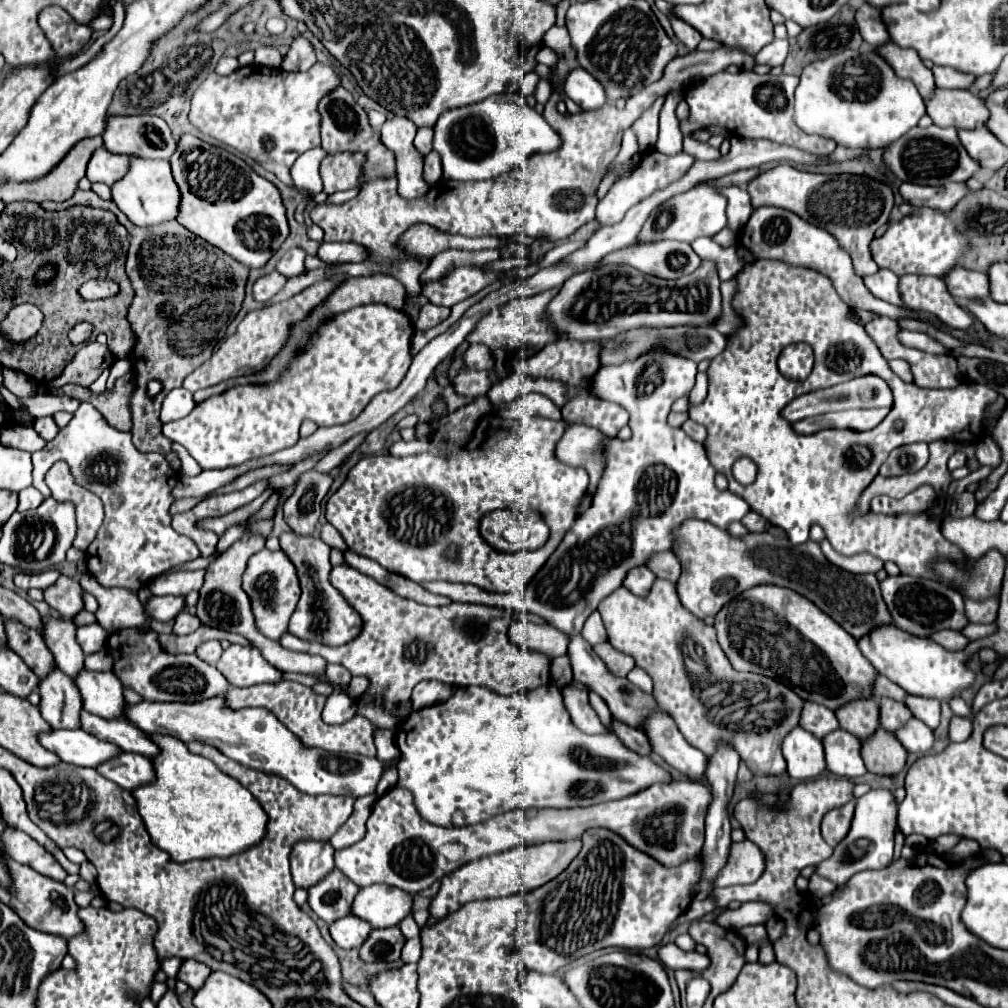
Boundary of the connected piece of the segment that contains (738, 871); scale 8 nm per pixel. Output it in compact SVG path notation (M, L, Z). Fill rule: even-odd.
M750 840L734 842L730 848L730 864L722 868L722 876L718 876L718 886L734 886L734 884L752 884L760 878L764 870L764 856L756 844Z

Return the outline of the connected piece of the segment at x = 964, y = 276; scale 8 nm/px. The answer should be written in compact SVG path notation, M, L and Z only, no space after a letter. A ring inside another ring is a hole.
M956 268L950 276L946 276L946 286L958 300L990 298L990 278L982 272Z

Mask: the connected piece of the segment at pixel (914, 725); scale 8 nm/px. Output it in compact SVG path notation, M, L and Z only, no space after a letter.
M914 718L902 728L902 732L898 732L898 740L912 754L928 754L934 746L934 732Z

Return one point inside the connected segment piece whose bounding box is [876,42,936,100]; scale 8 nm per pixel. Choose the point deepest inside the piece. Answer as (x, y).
(907, 63)

